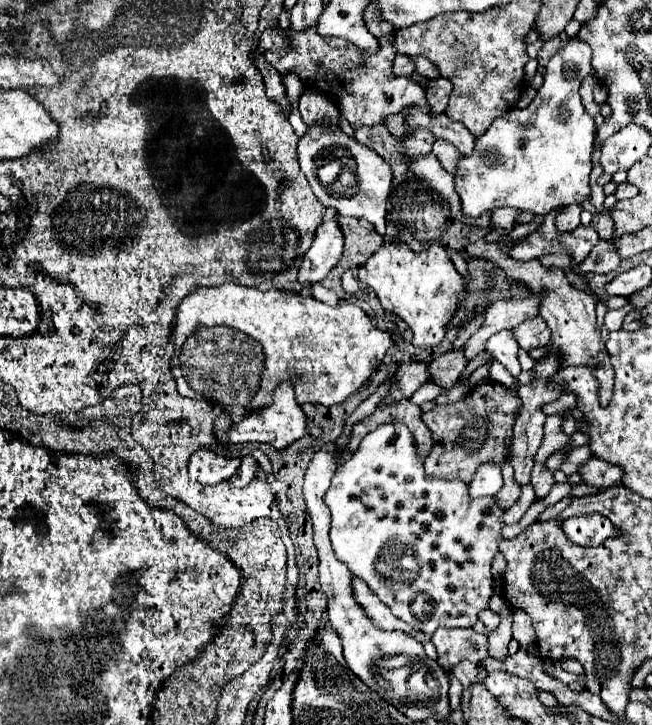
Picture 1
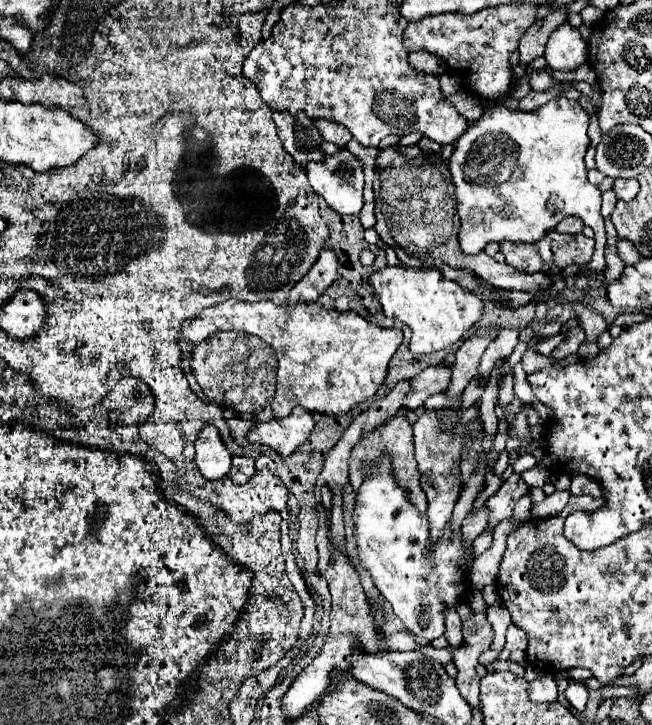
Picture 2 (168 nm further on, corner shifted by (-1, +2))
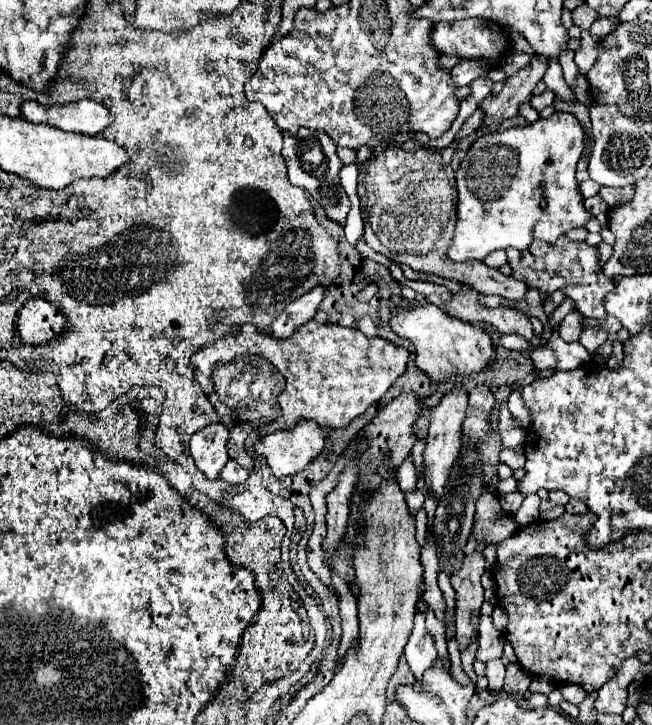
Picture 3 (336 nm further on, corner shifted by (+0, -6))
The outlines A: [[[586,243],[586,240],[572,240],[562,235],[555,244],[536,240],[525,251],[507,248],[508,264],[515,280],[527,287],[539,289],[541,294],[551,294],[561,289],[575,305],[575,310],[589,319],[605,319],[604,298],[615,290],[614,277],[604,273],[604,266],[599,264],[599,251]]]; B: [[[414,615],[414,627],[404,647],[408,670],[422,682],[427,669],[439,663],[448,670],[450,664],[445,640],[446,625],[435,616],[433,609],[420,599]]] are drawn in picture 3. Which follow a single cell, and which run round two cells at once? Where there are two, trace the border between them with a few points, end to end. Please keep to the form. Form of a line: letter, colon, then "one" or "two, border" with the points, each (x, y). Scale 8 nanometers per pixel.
A: one
B: two, border (417, 611), (423, 614), (425, 629), (434, 641), (438, 662)

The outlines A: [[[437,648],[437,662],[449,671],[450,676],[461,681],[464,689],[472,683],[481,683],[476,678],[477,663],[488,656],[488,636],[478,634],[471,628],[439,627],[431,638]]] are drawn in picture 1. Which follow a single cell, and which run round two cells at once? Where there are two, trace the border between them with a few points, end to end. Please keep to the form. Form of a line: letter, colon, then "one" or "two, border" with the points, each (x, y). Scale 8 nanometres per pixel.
A: two, border (475, 664), (463, 659), (448, 670)

